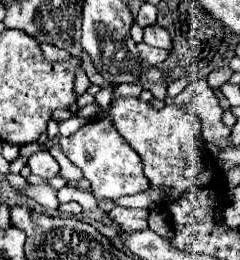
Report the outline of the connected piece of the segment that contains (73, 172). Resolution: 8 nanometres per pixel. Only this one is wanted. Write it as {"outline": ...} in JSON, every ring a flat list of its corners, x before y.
{"outline":[[59,144,54,145,50,150,50,154,57,160,60,166,59,174,69,181,80,181,83,178,83,173,80,168,75,166,68,158,61,152]]}

